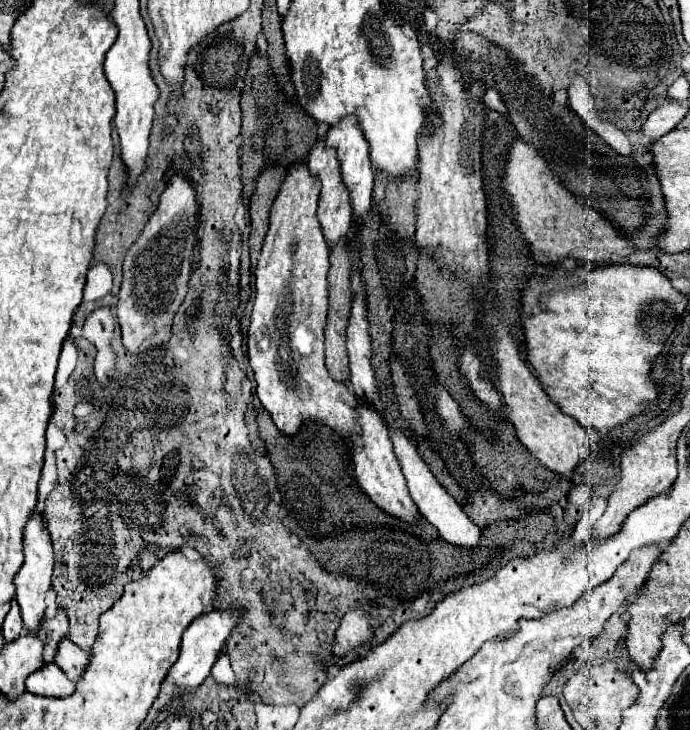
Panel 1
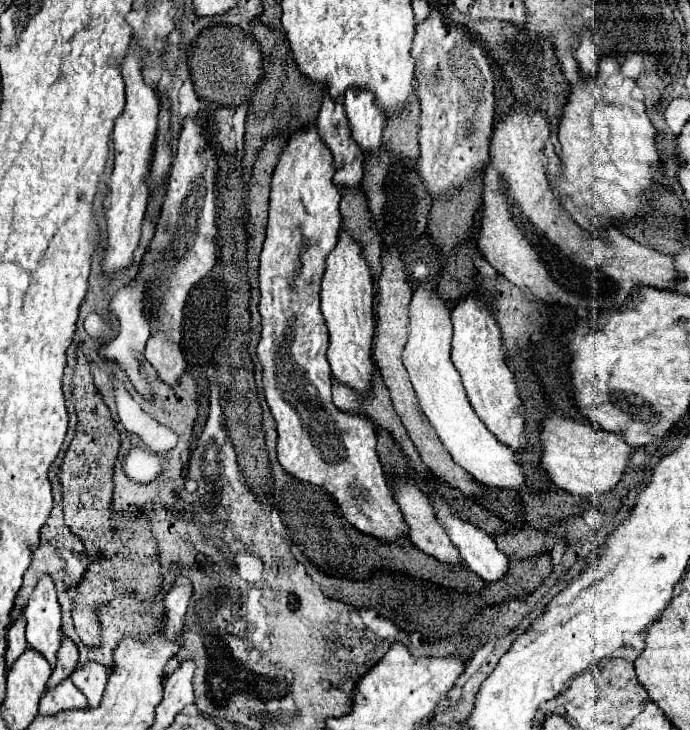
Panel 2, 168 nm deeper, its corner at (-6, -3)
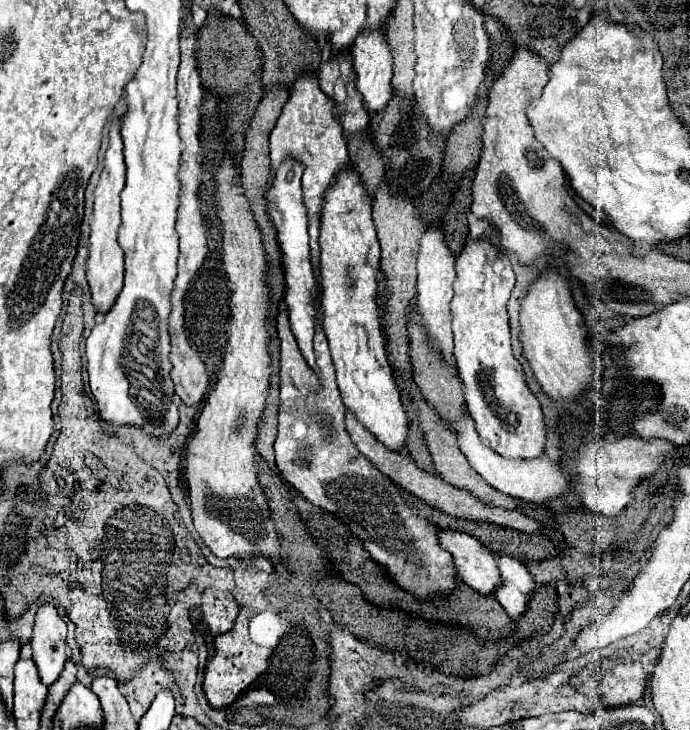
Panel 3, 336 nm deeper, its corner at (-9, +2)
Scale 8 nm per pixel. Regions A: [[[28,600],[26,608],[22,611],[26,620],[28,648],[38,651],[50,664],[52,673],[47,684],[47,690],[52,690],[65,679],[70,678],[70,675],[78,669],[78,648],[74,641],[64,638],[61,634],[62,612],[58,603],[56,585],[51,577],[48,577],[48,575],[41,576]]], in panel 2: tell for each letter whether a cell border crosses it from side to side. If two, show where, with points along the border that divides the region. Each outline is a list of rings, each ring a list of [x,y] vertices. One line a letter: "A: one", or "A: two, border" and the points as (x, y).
A: two, border (64, 638), (57, 649), (54, 667), (51, 669)

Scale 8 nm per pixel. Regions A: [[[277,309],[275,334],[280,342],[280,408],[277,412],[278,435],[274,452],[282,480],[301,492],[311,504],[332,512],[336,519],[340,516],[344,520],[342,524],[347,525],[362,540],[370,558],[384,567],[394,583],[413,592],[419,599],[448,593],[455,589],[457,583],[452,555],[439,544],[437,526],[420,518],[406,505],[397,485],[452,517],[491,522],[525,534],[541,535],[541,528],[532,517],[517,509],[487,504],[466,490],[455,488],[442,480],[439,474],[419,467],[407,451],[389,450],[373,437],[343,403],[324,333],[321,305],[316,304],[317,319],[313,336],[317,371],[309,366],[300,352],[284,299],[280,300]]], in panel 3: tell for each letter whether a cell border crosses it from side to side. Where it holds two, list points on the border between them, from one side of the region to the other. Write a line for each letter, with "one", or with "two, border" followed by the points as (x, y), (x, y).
A: two, border (346, 409), (344, 413), (344, 426), (349, 438), (369, 461), (396, 485)

